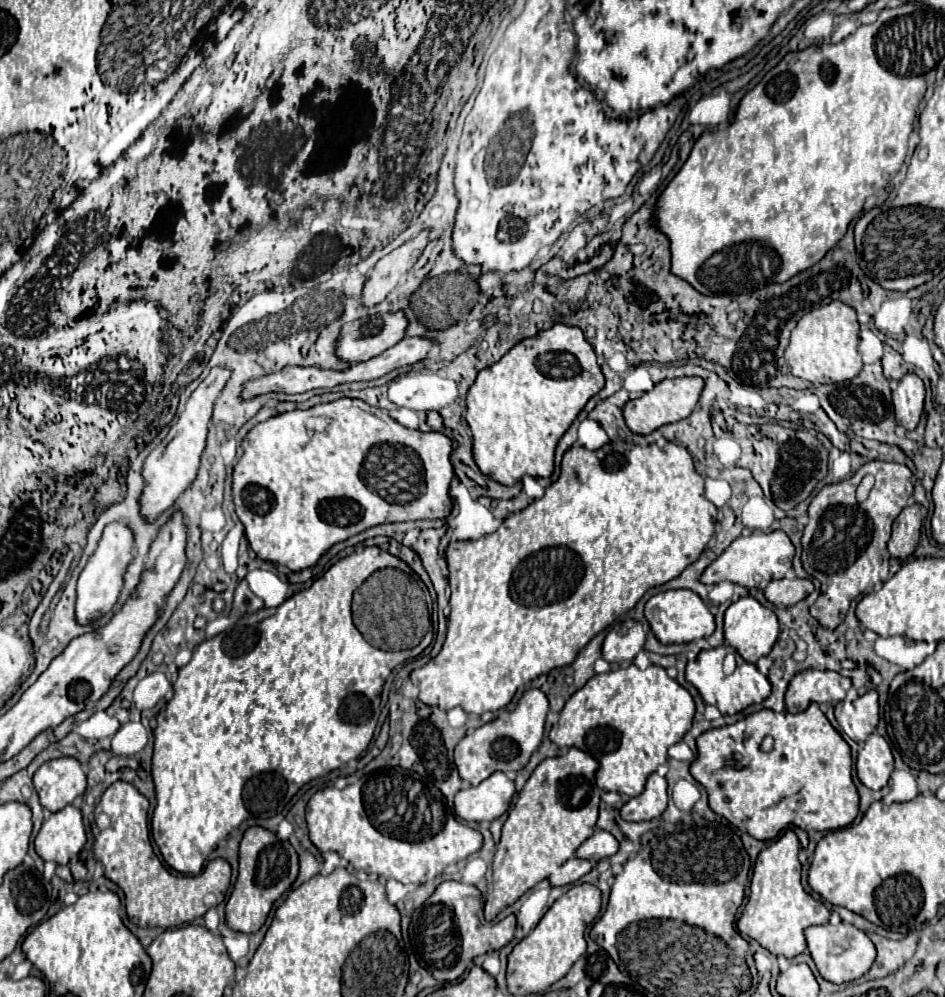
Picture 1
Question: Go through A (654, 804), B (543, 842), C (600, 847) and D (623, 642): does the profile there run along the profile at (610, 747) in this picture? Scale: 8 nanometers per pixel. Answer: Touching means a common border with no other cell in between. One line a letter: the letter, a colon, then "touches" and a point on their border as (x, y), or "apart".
A: touches (643, 788)
B: touches (590, 756)
C: apart
D: touches (623, 664)

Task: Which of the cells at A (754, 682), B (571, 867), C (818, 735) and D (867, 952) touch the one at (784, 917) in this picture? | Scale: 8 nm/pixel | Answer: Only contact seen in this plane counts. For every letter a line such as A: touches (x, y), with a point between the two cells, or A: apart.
A: apart
B: apart
C: touches (779, 834)
D: touches (811, 926)

